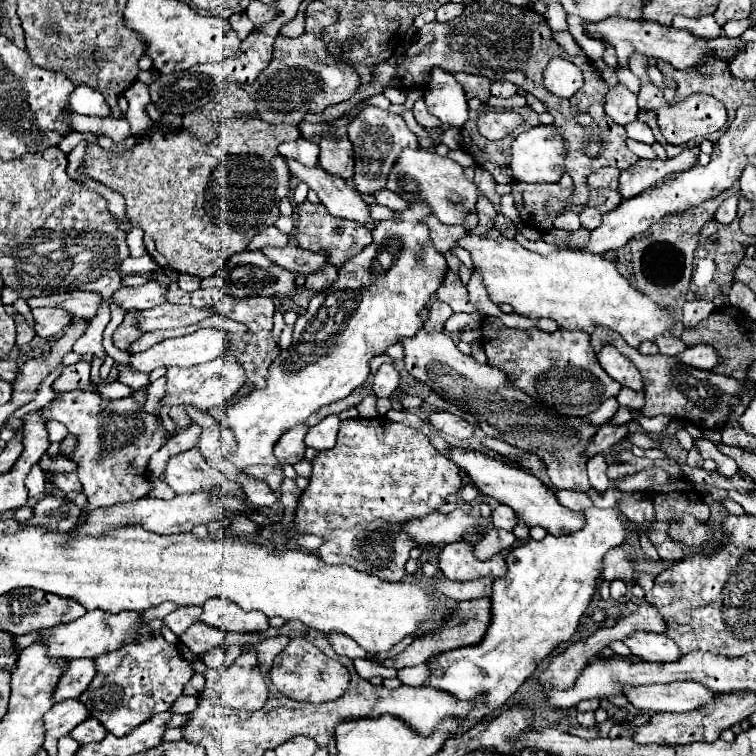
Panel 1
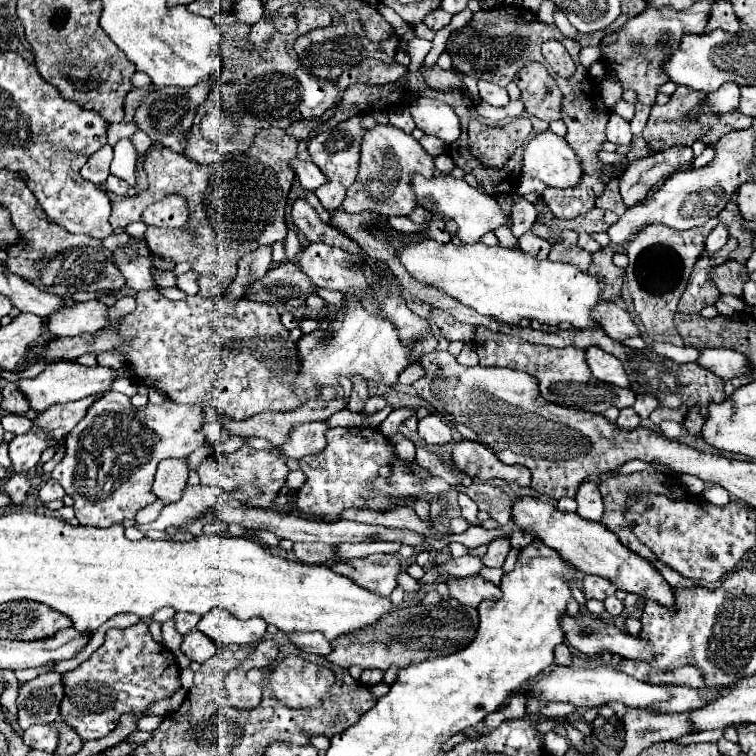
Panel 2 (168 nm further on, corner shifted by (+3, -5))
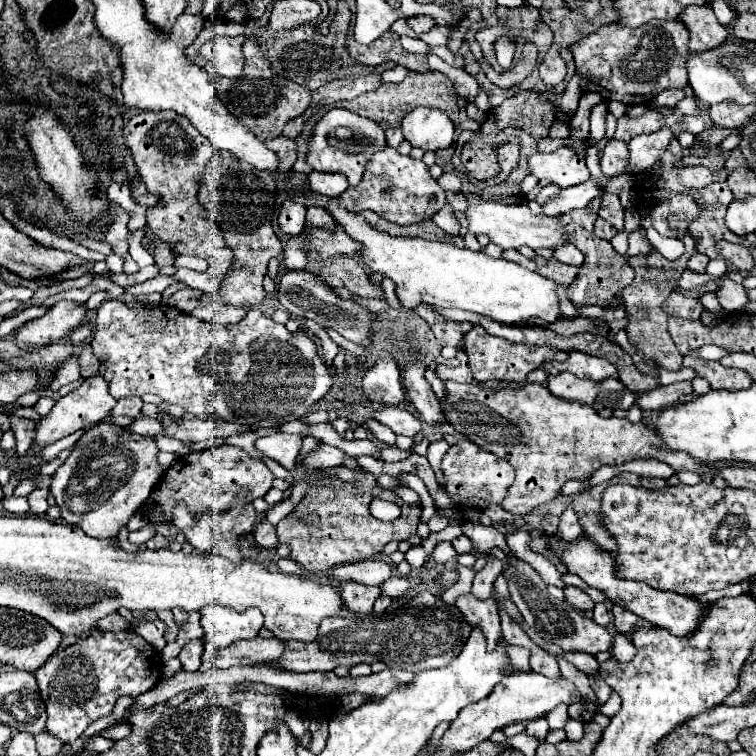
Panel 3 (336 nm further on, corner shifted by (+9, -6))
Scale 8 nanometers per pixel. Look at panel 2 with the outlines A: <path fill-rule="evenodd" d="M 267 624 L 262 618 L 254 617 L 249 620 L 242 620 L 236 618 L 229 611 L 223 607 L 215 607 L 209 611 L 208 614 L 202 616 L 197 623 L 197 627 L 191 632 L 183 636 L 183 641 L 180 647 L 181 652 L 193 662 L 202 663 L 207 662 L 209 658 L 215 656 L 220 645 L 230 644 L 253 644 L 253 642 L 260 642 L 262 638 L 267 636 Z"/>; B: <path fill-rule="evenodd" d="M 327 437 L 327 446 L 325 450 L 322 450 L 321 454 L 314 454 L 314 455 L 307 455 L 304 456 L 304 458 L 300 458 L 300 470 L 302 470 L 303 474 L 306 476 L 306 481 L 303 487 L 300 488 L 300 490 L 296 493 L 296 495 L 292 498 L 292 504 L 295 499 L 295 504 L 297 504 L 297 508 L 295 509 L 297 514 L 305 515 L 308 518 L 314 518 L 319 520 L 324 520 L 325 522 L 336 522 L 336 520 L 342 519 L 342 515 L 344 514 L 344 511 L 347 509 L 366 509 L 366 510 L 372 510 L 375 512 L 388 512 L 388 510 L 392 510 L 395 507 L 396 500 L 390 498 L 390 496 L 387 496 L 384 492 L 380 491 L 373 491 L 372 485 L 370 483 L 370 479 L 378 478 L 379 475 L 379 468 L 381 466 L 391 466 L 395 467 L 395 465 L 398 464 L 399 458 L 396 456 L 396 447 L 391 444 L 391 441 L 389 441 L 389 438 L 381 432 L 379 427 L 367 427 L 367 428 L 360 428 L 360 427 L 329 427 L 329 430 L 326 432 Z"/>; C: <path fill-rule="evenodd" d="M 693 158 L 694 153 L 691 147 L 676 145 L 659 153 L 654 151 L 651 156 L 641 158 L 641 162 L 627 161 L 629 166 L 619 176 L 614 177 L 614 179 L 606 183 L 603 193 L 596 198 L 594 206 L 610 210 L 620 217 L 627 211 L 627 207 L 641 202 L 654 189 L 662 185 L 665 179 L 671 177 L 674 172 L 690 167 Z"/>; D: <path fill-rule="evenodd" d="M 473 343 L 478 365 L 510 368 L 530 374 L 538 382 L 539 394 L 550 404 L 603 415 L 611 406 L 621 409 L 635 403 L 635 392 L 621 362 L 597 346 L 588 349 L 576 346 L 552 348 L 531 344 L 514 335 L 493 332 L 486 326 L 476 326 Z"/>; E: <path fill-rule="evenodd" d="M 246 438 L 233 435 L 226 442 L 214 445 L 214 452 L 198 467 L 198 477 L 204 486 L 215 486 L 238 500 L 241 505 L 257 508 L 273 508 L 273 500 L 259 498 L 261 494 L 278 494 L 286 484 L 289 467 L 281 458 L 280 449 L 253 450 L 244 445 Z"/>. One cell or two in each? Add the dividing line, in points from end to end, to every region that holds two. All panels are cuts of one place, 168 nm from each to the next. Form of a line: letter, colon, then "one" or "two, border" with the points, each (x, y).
A: two, border (196, 629), (199, 629), (219, 645)
B: one
C: two, border (618, 176), (621, 199), (628, 206)
D: two, border (586, 349), (585, 360), (589, 372), (595, 378), (620, 387), (630, 388)
E: two, border (244, 445), (231, 453), (214, 452)

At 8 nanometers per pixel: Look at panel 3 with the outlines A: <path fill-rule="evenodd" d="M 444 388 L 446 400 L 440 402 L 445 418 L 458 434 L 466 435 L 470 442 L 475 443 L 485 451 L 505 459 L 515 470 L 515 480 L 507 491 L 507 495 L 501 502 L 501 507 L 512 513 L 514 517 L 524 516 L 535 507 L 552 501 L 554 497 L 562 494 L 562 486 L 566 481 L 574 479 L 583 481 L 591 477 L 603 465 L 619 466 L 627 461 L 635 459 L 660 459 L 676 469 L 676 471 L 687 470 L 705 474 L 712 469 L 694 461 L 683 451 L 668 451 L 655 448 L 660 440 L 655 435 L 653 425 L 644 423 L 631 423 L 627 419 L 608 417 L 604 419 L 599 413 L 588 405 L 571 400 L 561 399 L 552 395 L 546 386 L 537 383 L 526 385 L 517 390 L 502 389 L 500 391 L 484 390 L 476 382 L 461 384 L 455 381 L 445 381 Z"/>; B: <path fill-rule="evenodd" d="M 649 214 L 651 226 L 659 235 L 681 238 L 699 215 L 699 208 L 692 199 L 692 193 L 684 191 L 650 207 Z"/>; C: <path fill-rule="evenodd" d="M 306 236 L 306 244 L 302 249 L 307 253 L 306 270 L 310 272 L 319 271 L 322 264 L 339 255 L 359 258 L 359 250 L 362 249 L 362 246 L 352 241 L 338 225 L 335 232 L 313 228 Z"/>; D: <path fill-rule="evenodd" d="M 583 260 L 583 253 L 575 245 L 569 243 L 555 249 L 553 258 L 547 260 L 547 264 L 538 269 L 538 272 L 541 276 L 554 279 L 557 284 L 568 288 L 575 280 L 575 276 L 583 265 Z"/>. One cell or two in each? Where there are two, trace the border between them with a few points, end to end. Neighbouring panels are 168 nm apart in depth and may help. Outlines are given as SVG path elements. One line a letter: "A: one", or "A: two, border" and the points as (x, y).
A: one
B: one
C: one
D: two, border (553, 258), (560, 262), (580, 267)

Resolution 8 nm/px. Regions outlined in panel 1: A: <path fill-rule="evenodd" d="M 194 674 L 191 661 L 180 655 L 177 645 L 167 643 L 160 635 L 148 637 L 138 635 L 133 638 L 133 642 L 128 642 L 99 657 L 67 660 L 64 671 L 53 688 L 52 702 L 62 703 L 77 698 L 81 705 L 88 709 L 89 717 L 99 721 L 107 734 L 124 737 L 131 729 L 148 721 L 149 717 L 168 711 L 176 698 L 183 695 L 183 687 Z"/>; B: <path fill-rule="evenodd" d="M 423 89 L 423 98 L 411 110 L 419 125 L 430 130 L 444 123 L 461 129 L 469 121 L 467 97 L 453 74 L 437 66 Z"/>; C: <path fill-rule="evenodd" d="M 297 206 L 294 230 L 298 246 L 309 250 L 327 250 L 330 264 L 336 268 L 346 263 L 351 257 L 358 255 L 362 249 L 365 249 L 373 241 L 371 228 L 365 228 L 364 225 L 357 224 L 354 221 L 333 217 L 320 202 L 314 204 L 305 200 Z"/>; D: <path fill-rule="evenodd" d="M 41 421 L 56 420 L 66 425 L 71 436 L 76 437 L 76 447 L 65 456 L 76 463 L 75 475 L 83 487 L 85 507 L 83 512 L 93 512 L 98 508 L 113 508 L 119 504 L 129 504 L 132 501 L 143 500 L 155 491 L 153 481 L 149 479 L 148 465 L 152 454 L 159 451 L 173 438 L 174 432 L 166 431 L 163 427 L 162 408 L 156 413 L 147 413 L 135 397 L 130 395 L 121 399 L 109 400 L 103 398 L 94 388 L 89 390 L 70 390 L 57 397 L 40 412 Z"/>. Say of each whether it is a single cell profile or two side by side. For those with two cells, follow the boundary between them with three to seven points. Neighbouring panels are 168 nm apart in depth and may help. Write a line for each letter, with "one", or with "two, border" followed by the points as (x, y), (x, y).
A: two, border (93, 659), (95, 675), (85, 689), (76, 697)
B: two, border (423, 97), (427, 110), (441, 122)
C: one
D: one

